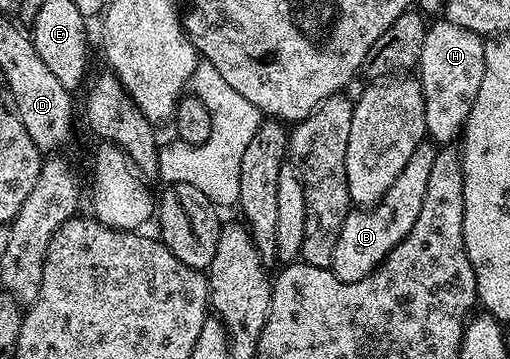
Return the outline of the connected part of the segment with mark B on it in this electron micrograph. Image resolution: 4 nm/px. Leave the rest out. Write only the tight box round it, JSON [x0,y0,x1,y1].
[330,143,436,283]

